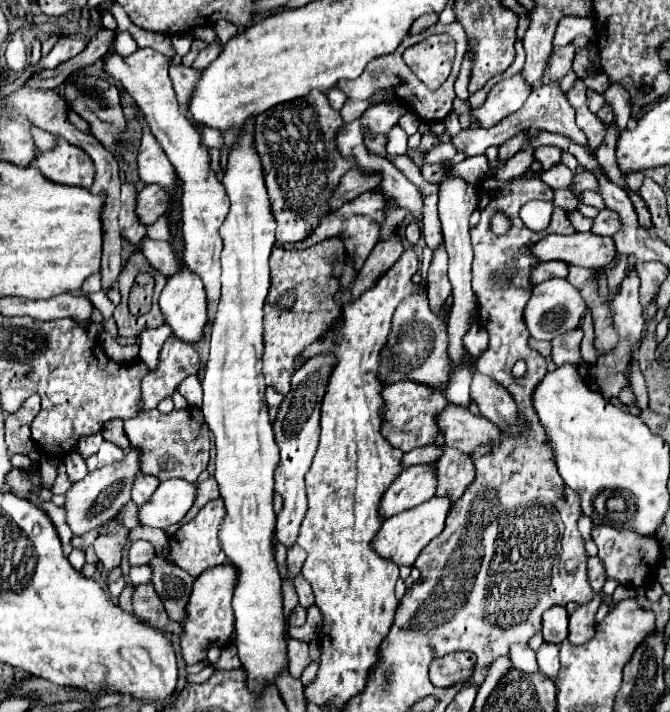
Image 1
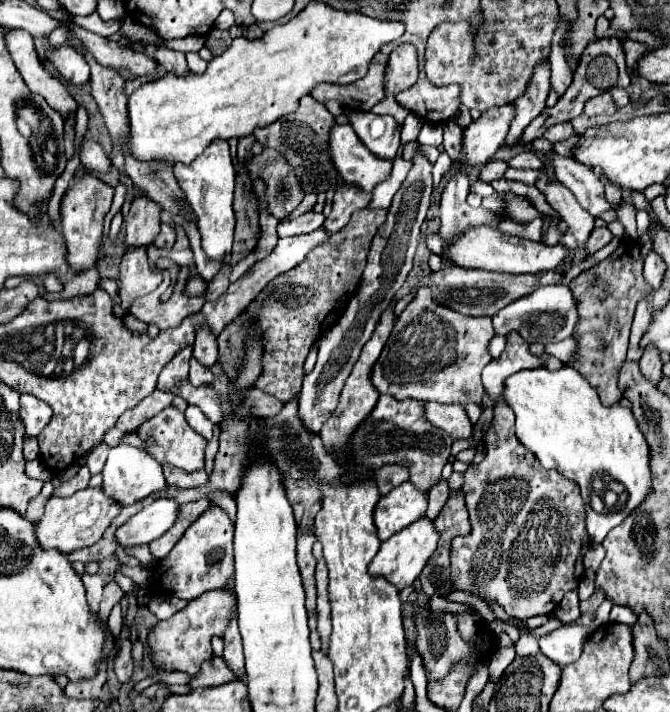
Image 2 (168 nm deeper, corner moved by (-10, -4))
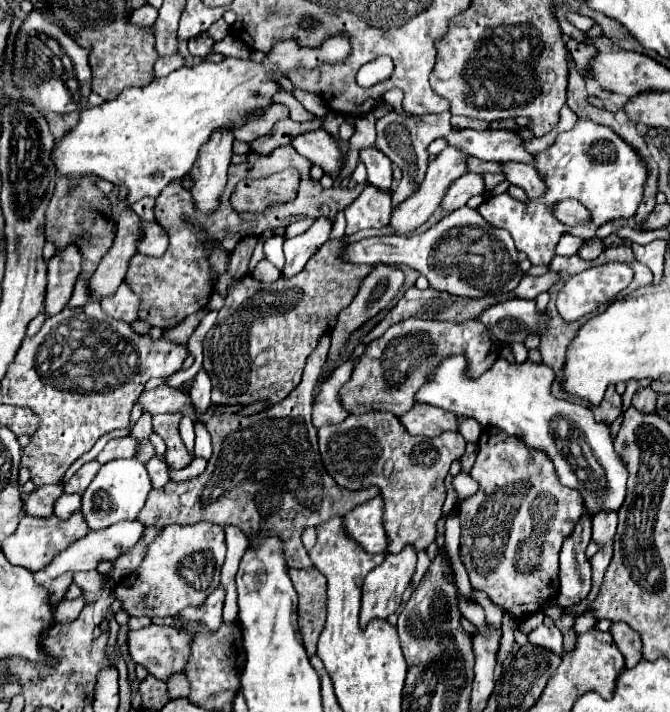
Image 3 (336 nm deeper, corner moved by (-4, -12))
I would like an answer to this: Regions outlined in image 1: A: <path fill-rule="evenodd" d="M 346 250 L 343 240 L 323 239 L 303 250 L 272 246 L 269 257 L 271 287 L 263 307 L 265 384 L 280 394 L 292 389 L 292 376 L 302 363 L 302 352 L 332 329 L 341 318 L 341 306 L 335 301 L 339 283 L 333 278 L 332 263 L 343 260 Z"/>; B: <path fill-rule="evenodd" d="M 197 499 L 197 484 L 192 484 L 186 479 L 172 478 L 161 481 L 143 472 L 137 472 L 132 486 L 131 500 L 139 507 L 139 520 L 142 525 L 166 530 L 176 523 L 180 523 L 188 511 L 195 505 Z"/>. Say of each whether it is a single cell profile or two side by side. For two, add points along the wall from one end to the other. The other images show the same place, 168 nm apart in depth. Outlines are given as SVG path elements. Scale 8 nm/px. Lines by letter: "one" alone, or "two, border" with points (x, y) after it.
A: one
B: two, border (160, 482), (150, 496), (139, 508)

